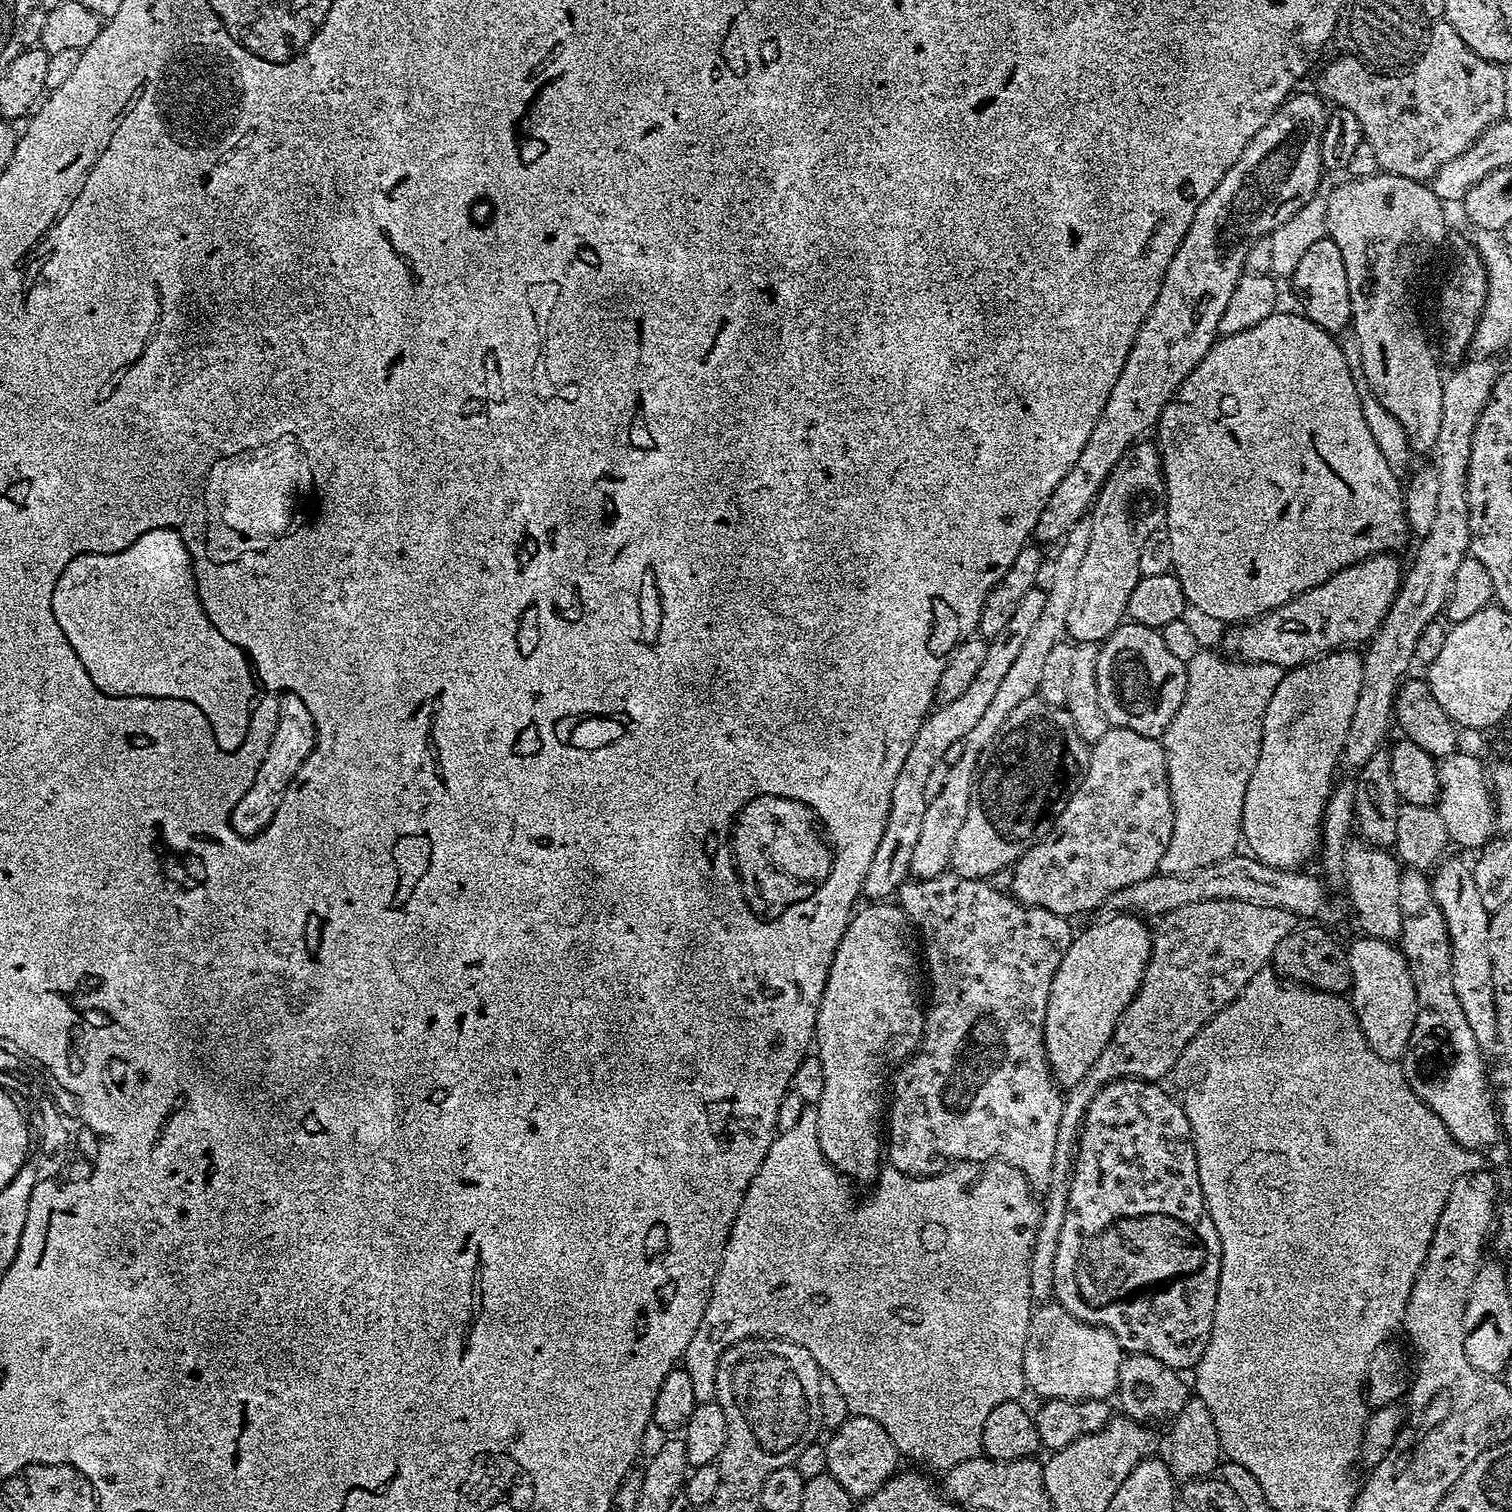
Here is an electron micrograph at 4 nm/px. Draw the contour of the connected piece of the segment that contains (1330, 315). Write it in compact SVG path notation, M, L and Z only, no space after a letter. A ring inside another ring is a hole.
M1331 238L1313 239L1293 270L1290 283L1296 287L1300 295L1299 307L1303 315L1314 321L1319 328L1329 334L1343 333L1352 323L1352 307L1350 306L1350 286L1346 282L1346 266L1342 262L1342 250Z

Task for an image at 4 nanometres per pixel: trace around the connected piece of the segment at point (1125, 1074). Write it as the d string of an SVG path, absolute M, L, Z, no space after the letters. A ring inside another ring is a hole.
M1139 989L1127 1010L1120 1016L1106 1050L1099 1056L1089 1076L1097 1079L1101 1086L1118 1079L1153 1083L1157 1079L1156 1074L1162 1076L1168 1073L1190 1040L1199 1035L1201 1021L1192 1020L1190 1013L1188 1010L1179 1012L1167 1000L1145 995L1145 990ZM1116 1044L1124 1044L1124 1048L1116 1048Z

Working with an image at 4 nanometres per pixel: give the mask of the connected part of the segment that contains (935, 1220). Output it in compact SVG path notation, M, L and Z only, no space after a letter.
M808 1106L792 1129L779 1133L772 1141L758 1174L754 1174L742 1198L742 1206L738 1206L738 1214L732 1223L718 1274L712 1283L712 1293L708 1296L704 1317L690 1346L686 1346L684 1351L683 1371L688 1383L692 1385L697 1401L712 1402L716 1398L716 1367L720 1355L730 1345L753 1338L795 1340L798 1346L810 1350L821 1373L834 1380L847 1402L849 1413L873 1418L882 1425L895 1442L897 1451L905 1457L912 1456L940 1468L939 1471L947 1471L956 1464L956 1451L960 1447L968 1448L981 1439L984 1422L992 1410L1007 1400L1019 1401L1020 1391L1025 1391L1024 1347L1034 1307L1028 1263L1032 1257L1033 1220L1038 1212L1037 1201L1036 1204L1032 1201L1033 1193L1029 1182L1016 1168L1009 1168L1003 1162L961 1162L939 1174L923 1178L904 1176L895 1170L885 1171L877 1177L874 1186L876 1190L868 1198L858 1202L847 1188L849 1185L845 1177L822 1154L817 1132L815 1107Z

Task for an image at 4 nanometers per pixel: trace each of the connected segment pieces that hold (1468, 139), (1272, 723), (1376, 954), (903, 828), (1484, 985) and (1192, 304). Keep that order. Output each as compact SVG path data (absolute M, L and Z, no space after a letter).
M1440 18L1433 28L1431 25L1419 56L1403 70L1373 70L1359 56L1347 55L1325 66L1324 80L1328 84L1318 88L1319 95L1341 104L1345 113L1352 112L1351 119L1358 125L1363 139L1374 146L1379 167L1396 176L1421 182L1431 181L1442 165L1458 158L1458 154L1466 151L1491 124L1504 116L1504 68L1479 56L1462 40L1458 30L1447 19Z
M1333 650L1323 656L1317 656L1315 660L1309 660L1307 664L1301 664L1298 668L1285 671L1284 676L1278 682L1278 690L1274 690L1274 698L1266 706L1266 714L1262 718L1262 742L1259 744L1258 766L1254 766L1254 774L1246 786L1244 798L1244 812L1247 815L1247 825L1242 831L1242 840L1248 848L1268 868L1284 868L1280 870L1300 870L1303 864L1312 855L1319 853L1322 848L1321 825L1324 819L1324 809L1327 806L1328 796L1334 787L1332 775L1336 772L1336 763L1340 760L1340 751L1344 744L1349 743L1348 731L1350 722L1354 718L1354 706L1358 706L1358 690L1362 690L1362 670L1364 662L1361 653L1356 650Z
M1359 938L1347 949L1348 965L1352 971L1350 977L1350 1011L1364 1036L1365 1045L1376 1054L1381 1061L1399 1061L1408 1049L1408 1040L1412 1036L1412 1027L1415 1026L1416 998L1415 987L1412 985L1412 976L1408 973L1408 963L1404 961L1404 953L1393 943L1385 939Z
M1037 586L1028 591L1018 602L1018 610L1006 622L1003 630L988 640L986 659L978 670L978 678L970 682L970 687L963 694L954 698L954 702L941 704L928 713L922 722L918 734L914 738L914 746L910 746L910 754L906 754L906 762L902 762L902 770L898 770L898 778L894 778L894 790L890 794L890 810L886 818L886 830L882 830L882 842L878 842L878 850L874 850L874 862L870 862L870 870L866 870L863 895L872 902L884 902L888 896L897 891L910 876L910 858L914 858L914 846L918 846L918 838L922 834L922 826L926 822L928 801L925 797L925 785L934 768L942 763L944 755L951 750L952 744L959 745L967 740L974 729L985 723L984 715L992 708L1004 679L1011 674L1012 668L1018 665L1018 653L1026 643L1026 637L1046 607L1046 591Z
M1454 862L1447 868L1439 867L1433 875L1430 887L1432 896L1443 914L1447 926L1448 945L1451 950L1452 989L1464 1012L1484 1012L1488 1008L1488 1024L1476 1024L1469 1020L1475 1041L1481 1049L1488 1049L1497 1039L1497 1010L1494 1006L1492 963L1489 954L1489 922L1491 915L1482 905L1481 894L1474 885L1472 871L1467 865Z
M1240 156L1219 180L1218 186L1214 188L1209 197L1195 211L1190 228L1183 236L1178 250L1175 251L1170 266L1164 272L1158 298L1155 299L1154 306L1148 312L1147 318L1140 324L1130 354L1127 355L1127 360L1123 364L1123 370L1115 380L1111 396L1107 398L1106 404L1103 406L1100 416L1106 416L1108 422L1120 422L1120 420L1126 420L1128 416L1150 416L1150 418L1144 418L1145 426L1146 422L1155 425L1161 410L1168 400L1175 395L1181 382L1192 372L1196 363L1208 353L1215 343L1219 333L1219 322L1239 284L1242 276L1240 274L1244 268L1249 248L1247 242L1242 239L1242 234L1238 232L1236 225L1230 222L1232 205L1235 204L1237 197L1238 202L1241 197L1240 192L1243 189L1245 191L1247 185L1246 175L1243 173L1244 168L1242 168L1244 162L1244 156Z

